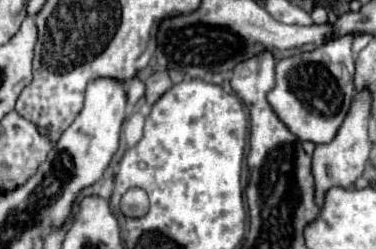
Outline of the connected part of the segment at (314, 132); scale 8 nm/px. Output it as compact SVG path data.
M341 36L313 52L295 54L291 58L283 58L277 62L275 68L277 84L267 98L273 110L277 112L277 116L283 120L283 124L299 140L327 144L335 138L343 118L347 116L351 98L355 94L355 86L353 86L355 60L351 54L351 44L353 44L353 36Z

